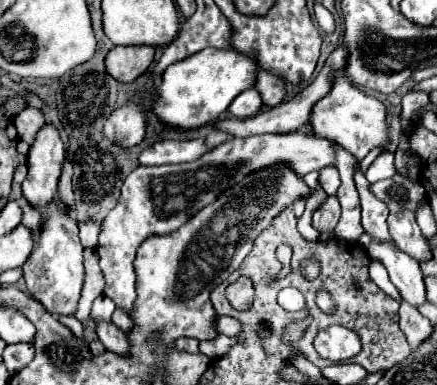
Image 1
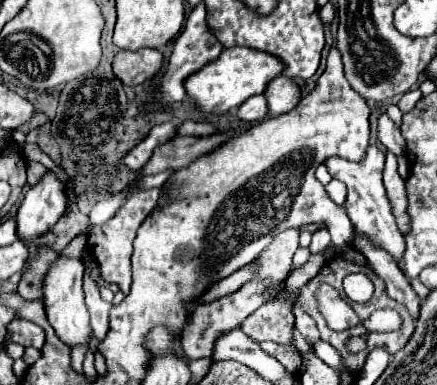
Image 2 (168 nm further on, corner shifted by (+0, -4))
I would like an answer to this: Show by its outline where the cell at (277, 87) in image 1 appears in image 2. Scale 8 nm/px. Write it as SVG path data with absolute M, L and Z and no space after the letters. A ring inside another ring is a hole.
M279 76L273 82L269 82L269 86L265 90L265 98L269 102L269 112L273 116L279 116L279 114L293 110L299 104L301 90L291 78Z

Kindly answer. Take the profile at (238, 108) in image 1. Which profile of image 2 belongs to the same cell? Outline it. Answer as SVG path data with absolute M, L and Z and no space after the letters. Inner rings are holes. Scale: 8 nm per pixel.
M265 96L249 98L245 104L239 106L239 112L237 112L237 116L243 122L261 122L267 118L267 114L269 114L269 108L267 108Z

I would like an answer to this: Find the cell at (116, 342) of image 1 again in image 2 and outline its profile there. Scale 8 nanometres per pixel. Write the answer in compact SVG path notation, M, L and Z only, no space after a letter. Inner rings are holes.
M85 260L85 274L83 274L83 292L85 292L85 304L91 314L91 328L93 336L97 340L103 340L109 332L109 310L111 304L103 302L99 296L99 288L91 278L91 264Z

